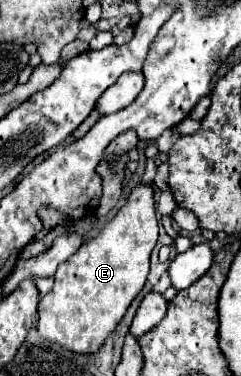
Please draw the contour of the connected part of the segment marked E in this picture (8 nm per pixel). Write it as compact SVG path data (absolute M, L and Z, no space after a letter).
M135 186L117 216L69 260L59 264L53 290L39 300L37 330L45 340L61 344L71 352L91 354L99 352L103 340L117 328L129 304L145 286L149 256L159 236L151 192L151 186Z

